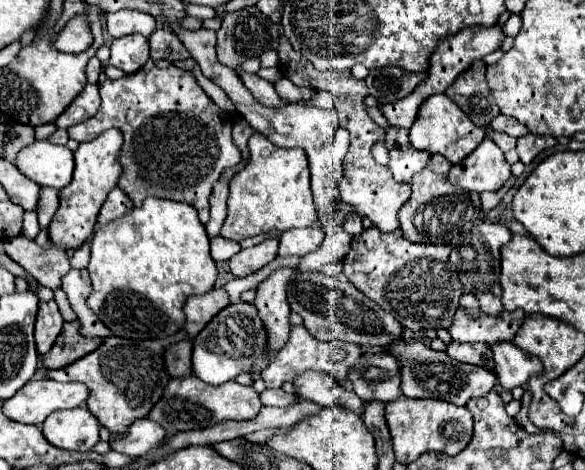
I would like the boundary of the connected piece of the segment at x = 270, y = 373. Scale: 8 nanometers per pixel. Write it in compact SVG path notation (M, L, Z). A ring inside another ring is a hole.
M301 325L301 327L291 327L291 337L285 345L285 349L281 349L281 353L277 353L277 357L273 359L273 363L261 373L261 379L265 381L265 385L271 387L281 387L285 381L293 381L293 377L297 373L303 373L307 369L317 369L317 371L325 371L333 377L337 377L337 381L345 381L347 379L347 371L351 365L357 363L357 357L361 355L361 349L357 345L349 345L349 343L325 343L325 341L317 341L315 337L309 335L309 331ZM335 349L343 349L347 355L343 361L333 361L333 351Z

